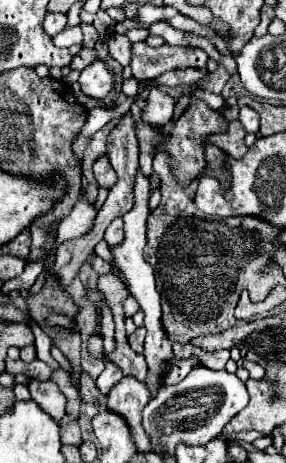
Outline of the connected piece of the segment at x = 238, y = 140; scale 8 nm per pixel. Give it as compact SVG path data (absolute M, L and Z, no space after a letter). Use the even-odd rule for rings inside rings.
M237 119L229 121L227 129L229 131L225 131L224 134L211 135L209 141L224 152L229 153L233 158L240 159L247 153L248 149L244 141L245 129Z

